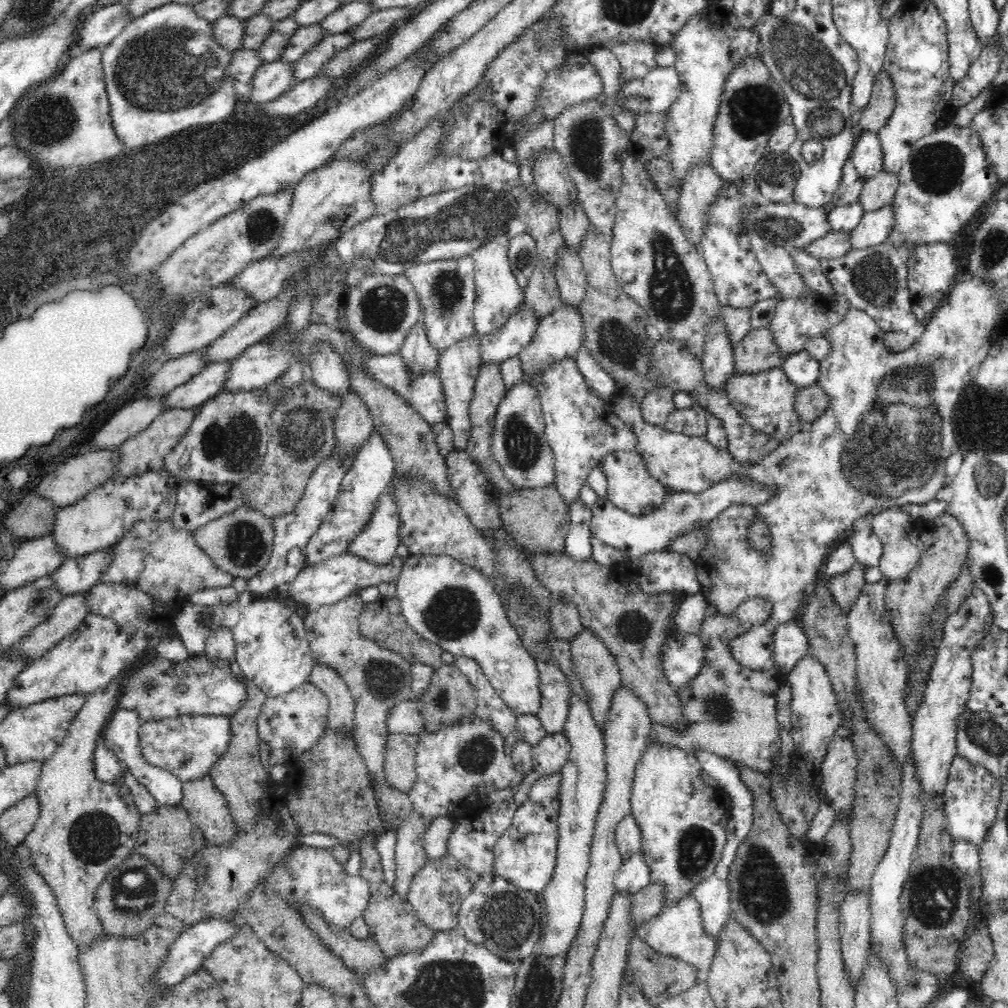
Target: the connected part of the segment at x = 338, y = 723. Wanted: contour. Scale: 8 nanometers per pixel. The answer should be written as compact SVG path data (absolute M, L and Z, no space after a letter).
M315 663L309 680L324 692L329 701L327 727L348 733L353 739L356 702L340 673L328 665Z

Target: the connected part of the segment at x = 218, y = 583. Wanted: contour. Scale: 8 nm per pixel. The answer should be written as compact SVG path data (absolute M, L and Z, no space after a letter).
M171 518L159 521L152 519L136 521L125 533L124 538L116 545L109 547L112 549L111 561L102 571L99 580L100 583L110 585L124 584L128 588L139 588L153 600L154 605L176 603L178 598L190 596L194 592L198 592L198 590L232 585L234 577L220 570L220 567L212 562L210 557L198 547L190 531L176 529L172 524Z

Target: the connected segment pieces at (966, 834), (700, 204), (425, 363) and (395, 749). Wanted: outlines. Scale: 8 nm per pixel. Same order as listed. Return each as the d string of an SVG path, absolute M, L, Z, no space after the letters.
M956 755L949 768L944 797L944 815L947 828L953 840L966 840L974 845L981 845L996 820L1000 804L1001 783L986 768L973 765L969 760Z
M700 163L690 169L683 178L678 202L677 218L686 238L698 250L701 248L701 238L704 236L704 226L708 226L707 210L715 203L717 194L722 188L723 180L714 171L711 163Z
M421 312L419 321L408 331L399 350L412 377L424 371L439 370L438 349L430 344L423 320L424 313Z
M392 734L386 738L384 772L390 786L408 793L416 782L416 751L419 735Z

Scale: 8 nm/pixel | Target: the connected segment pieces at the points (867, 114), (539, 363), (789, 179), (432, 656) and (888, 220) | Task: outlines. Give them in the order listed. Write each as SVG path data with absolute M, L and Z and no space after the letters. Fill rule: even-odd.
M882 71L876 75L868 104L856 115L856 121L863 131L878 133L891 117L896 106L894 83L888 72Z
M562 303L550 314L539 320L538 328L532 342L522 348L519 356L522 361L524 379L537 387L537 378L545 371L550 363L559 363L563 358L574 357L584 342L584 319L580 315L580 307Z
M766 152L757 162L753 176L762 196L769 202L791 203L800 173L799 164L787 152Z
M381 597L374 602L364 603L359 616L359 629L365 637L376 641L381 648L390 649L390 651L394 651L394 654L400 653L412 665L422 663L434 670L443 665L440 659L443 651L441 646L426 640L407 623L402 614L401 604L398 604L395 598Z
M891 202L881 209L865 212L861 222L850 232L850 245L853 249L863 249L888 241L888 234L895 226Z

